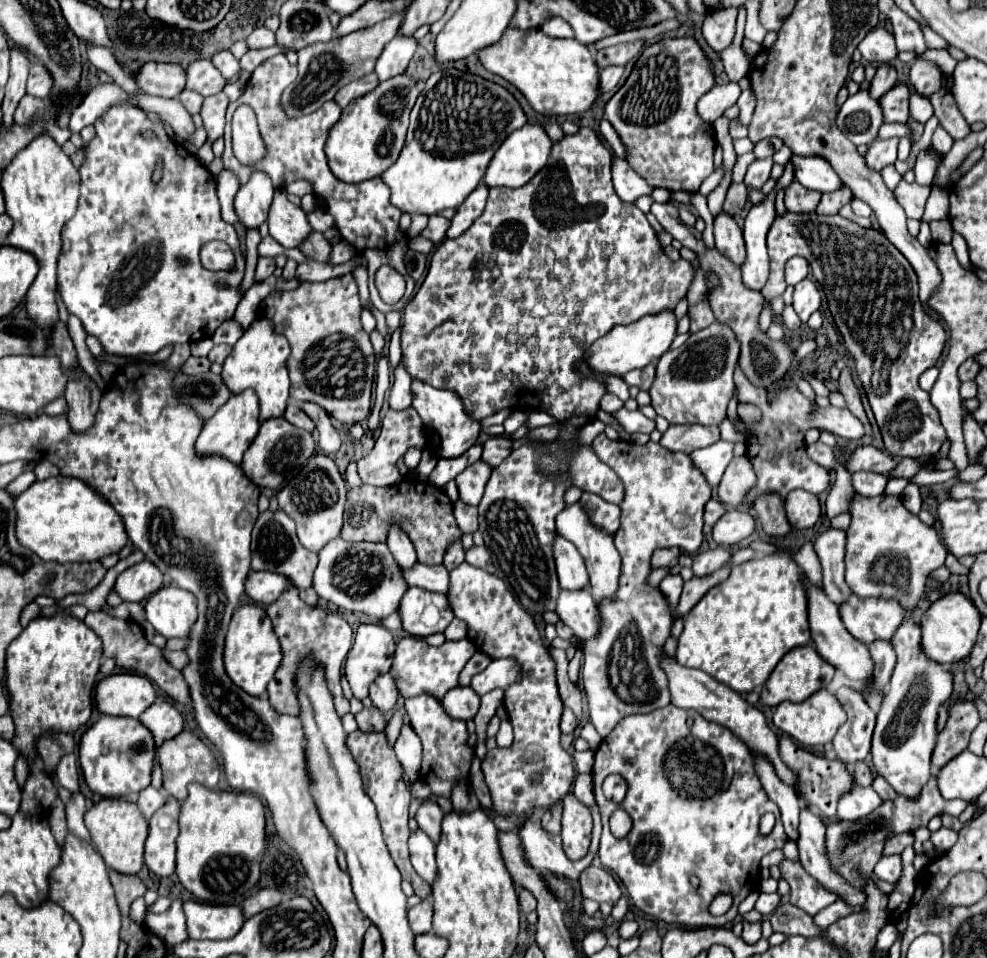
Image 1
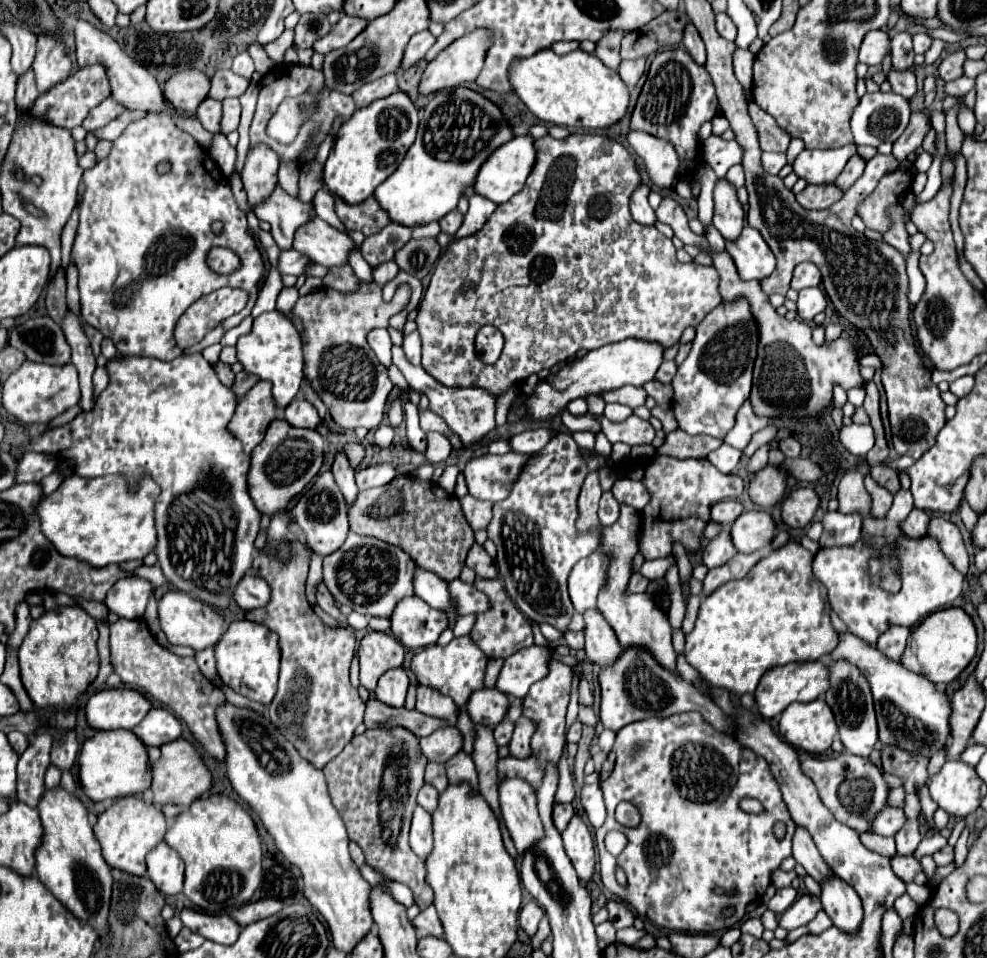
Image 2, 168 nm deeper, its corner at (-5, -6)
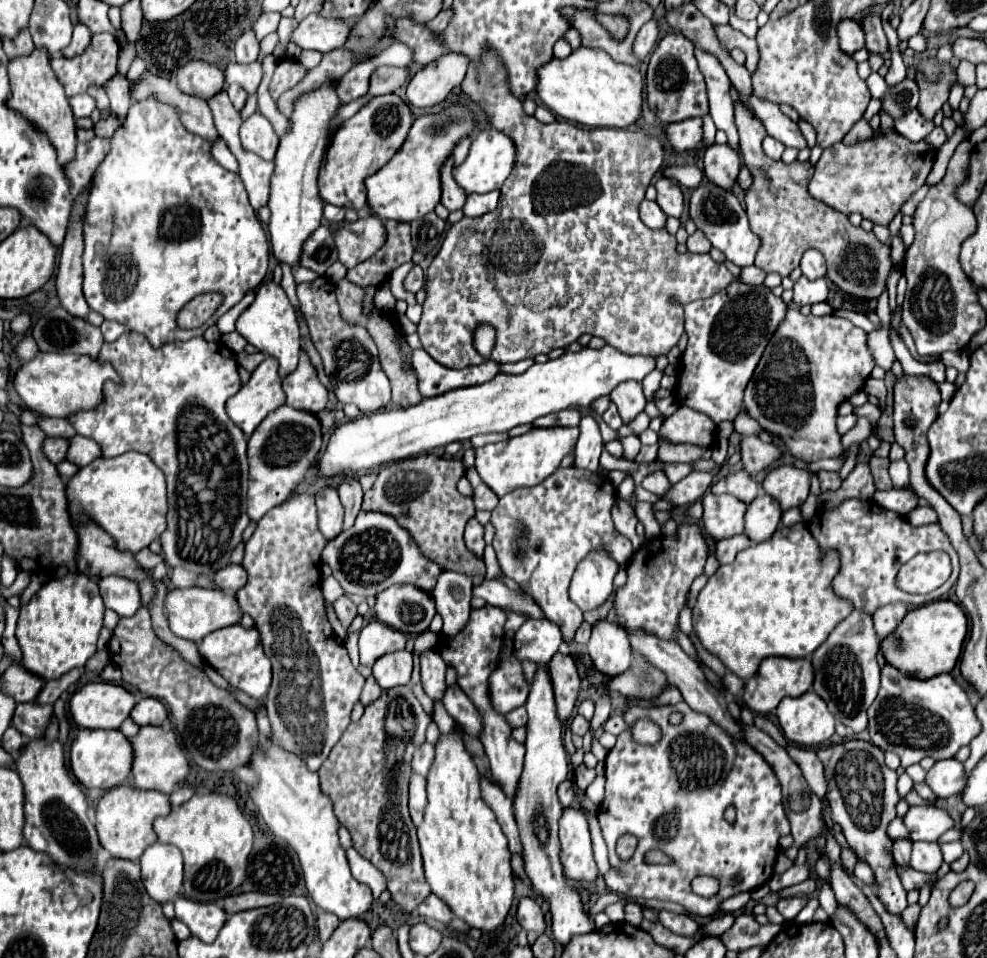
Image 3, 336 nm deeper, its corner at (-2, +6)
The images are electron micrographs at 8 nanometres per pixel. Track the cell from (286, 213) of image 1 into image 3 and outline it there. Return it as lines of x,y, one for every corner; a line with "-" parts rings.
365,217
357,219
355,223
331,223
335,233
335,243
339,249
339,261
351,269
357,263
367,261
381,249
387,239
387,231
381,219

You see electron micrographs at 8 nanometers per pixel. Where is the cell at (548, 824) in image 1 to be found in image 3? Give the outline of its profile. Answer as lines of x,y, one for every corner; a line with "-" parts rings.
565,779
561,785
559,785
559,801
563,803
563,807
569,807
575,799
575,791
573,791
573,783
569,779

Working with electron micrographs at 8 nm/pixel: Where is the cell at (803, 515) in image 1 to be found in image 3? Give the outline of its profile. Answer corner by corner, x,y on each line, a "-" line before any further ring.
791,465
775,467
765,475
763,491
777,499
783,511
799,507
809,495
809,473

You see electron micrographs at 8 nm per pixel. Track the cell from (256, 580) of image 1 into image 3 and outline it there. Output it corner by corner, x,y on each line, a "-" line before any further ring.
227,565
225,569
219,569
219,573
213,573
213,583
217,589
237,593
247,583
247,571
241,565

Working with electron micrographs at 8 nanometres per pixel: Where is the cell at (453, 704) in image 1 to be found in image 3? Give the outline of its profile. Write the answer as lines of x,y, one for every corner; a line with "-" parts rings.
509,655
491,675
489,691
493,707
503,715
525,705
529,695
529,681
525,679
521,661
515,655

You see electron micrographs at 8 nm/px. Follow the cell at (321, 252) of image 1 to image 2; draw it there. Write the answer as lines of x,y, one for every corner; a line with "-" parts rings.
350,265
328,267
328,275
322,281
324,281
324,287
332,287
340,291
354,291
358,287
358,277
354,275

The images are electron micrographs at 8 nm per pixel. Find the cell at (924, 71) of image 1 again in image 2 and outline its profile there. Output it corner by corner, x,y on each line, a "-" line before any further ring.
956,51
956,53
950,53
938,67
938,77
942,81
952,81
952,79
958,79
962,75
962,63
966,61
966,55
964,51

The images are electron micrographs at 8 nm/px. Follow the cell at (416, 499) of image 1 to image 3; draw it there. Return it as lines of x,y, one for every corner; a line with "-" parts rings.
431,453
411,457
407,461
395,461
385,465
375,485
365,493
363,511
383,511
393,515
401,527
405,527
421,551
443,565
449,571
463,573
467,577
481,575
485,579
485,563
465,547
463,529
475,515
471,497
463,497
457,491
457,481
465,475
465,465
459,459
443,459

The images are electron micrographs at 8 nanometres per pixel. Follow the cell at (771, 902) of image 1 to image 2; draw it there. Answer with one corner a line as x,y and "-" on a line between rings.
786,887
786,889
778,889
776,895
768,901
768,909
774,911
776,915
780,915
782,911
786,911
796,899
796,889
792,887

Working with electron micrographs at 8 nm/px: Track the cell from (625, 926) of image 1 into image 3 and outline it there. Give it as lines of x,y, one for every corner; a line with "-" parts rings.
725,913
725,915
719,915
715,919
711,919
711,923
705,925
705,933
707,937
719,937
721,933
725,933
735,921
735,915
733,913

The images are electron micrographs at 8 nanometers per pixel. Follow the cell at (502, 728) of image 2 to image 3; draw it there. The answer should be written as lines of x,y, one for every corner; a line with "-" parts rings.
519,707
519,709
515,709
513,713
507,713
505,717
507,717
507,721
509,721
513,727
521,727
521,725
527,723
527,711
525,711
525,707

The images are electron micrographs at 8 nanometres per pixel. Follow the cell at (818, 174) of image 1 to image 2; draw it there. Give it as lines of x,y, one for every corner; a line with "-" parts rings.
856,145
826,149
826,151
802,151
794,161
794,173
808,185
830,185
842,173
846,161
856,153

